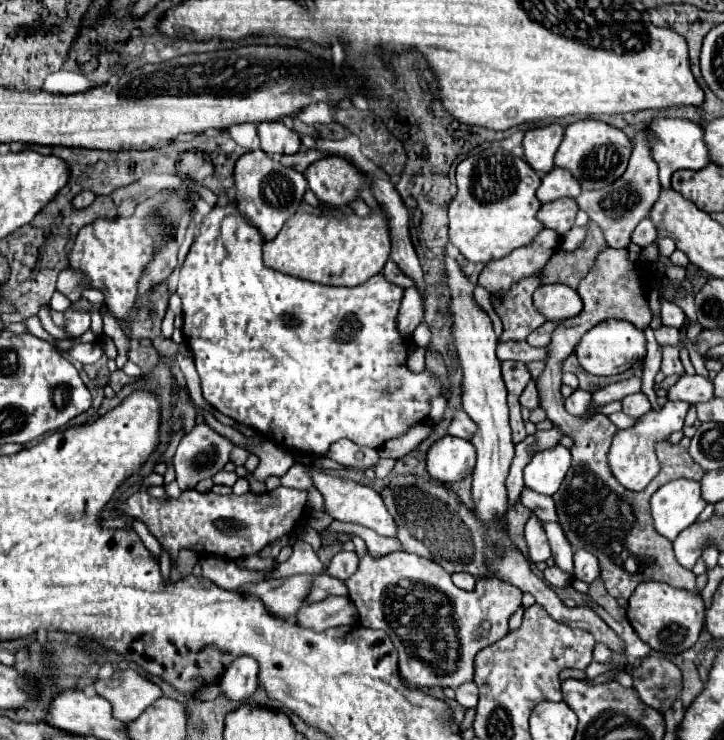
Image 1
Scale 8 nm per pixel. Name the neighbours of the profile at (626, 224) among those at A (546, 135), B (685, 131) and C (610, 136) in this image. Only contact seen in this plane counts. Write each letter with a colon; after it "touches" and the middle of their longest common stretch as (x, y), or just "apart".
A: apart
B: touches (650, 146)
C: touches (615, 179)

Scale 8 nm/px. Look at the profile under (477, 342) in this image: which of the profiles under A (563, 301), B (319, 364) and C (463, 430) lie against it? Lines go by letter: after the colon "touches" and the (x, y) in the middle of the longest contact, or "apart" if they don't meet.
A: apart
B: apart
C: touches (471, 420)

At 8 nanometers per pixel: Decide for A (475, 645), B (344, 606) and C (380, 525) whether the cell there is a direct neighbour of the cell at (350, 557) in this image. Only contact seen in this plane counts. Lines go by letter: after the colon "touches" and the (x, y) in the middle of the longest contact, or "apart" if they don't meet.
A: touches (355, 571)
B: apart
C: apart

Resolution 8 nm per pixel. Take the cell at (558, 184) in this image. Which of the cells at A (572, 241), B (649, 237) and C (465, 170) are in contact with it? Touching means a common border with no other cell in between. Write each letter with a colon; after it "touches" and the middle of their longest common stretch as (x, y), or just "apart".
A: apart
B: apart
C: touches (537, 189)

